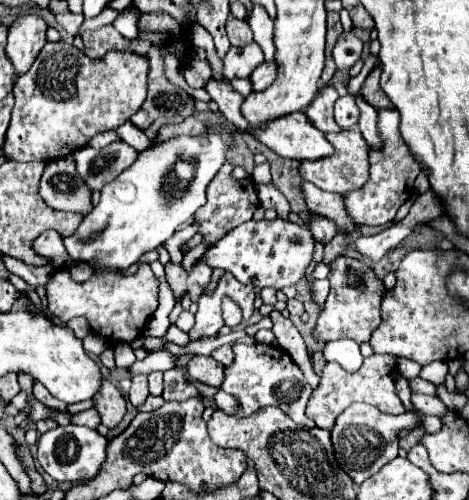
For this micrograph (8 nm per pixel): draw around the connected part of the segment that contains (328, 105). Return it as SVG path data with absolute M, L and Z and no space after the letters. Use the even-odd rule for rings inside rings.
M324 86L318 94L316 100L312 100L312 104L306 108L306 116L310 118L310 122L322 130L322 132L340 132L342 128L336 124L334 120L334 104L338 98L336 88Z

